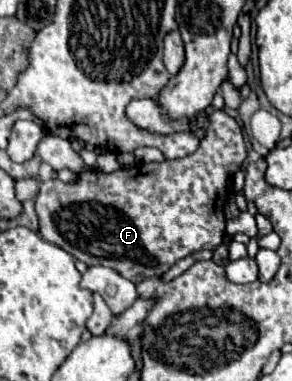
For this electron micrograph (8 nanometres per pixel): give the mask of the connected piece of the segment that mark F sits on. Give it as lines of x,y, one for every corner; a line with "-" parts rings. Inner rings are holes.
214,110
210,116
208,116
208,130
206,130
206,136
200,140
200,146
194,154
190,156
184,156
180,160
162,160
162,162
138,162
130,168
118,168
116,172
102,172
98,168
92,168
92,170
82,170
78,174
76,180
72,182
62,182
58,178
54,180
46,180
40,184
40,194
36,198
36,214
38,214
38,222
40,222
40,234
44,240
64,248
68,254
72,254
76,260
82,260
86,266
108,266
108,268
114,268
118,274
122,274
124,278
132,280
132,282
138,282
138,280
144,280
144,278
150,278
150,276
162,276
172,264
176,264
178,260
198,252
198,250
214,250
222,244
222,238
224,238
224,226
226,226
226,218
224,218
224,204
228,200
228,186
230,186
230,180
234,176
234,172
244,164
246,160
246,144
244,144
244,138
242,138
242,130
240,126
236,124
236,120
232,116
228,116
224,110

